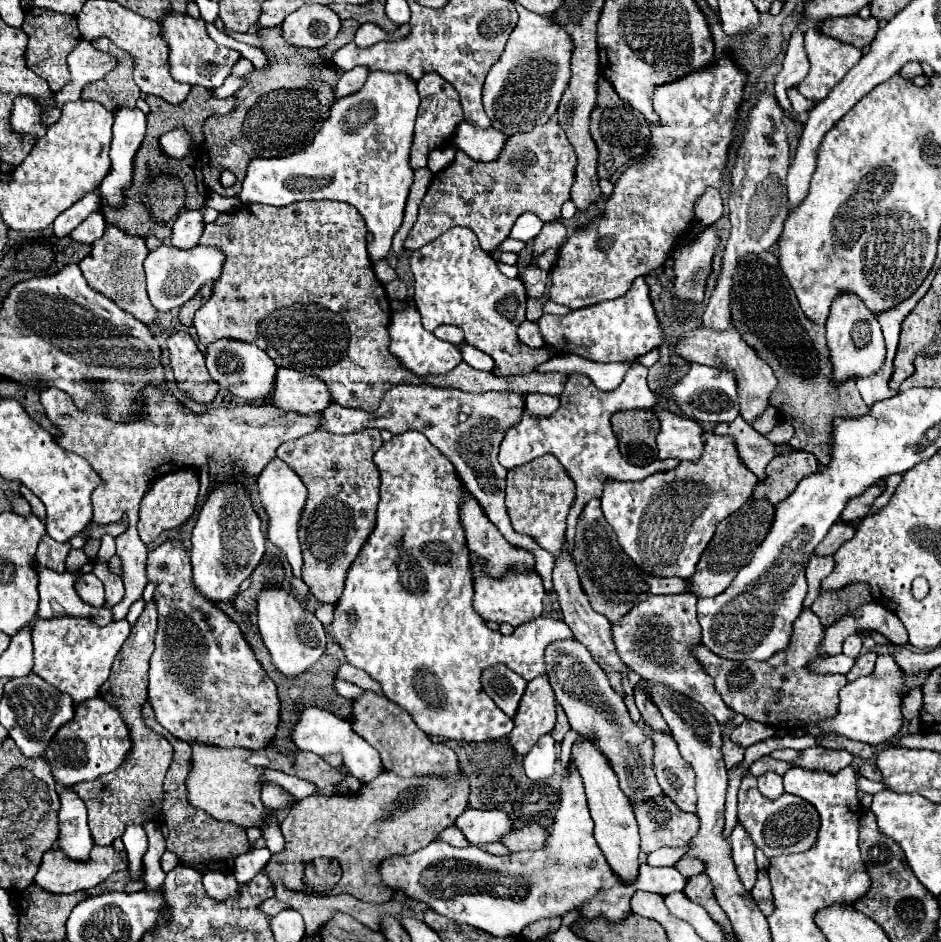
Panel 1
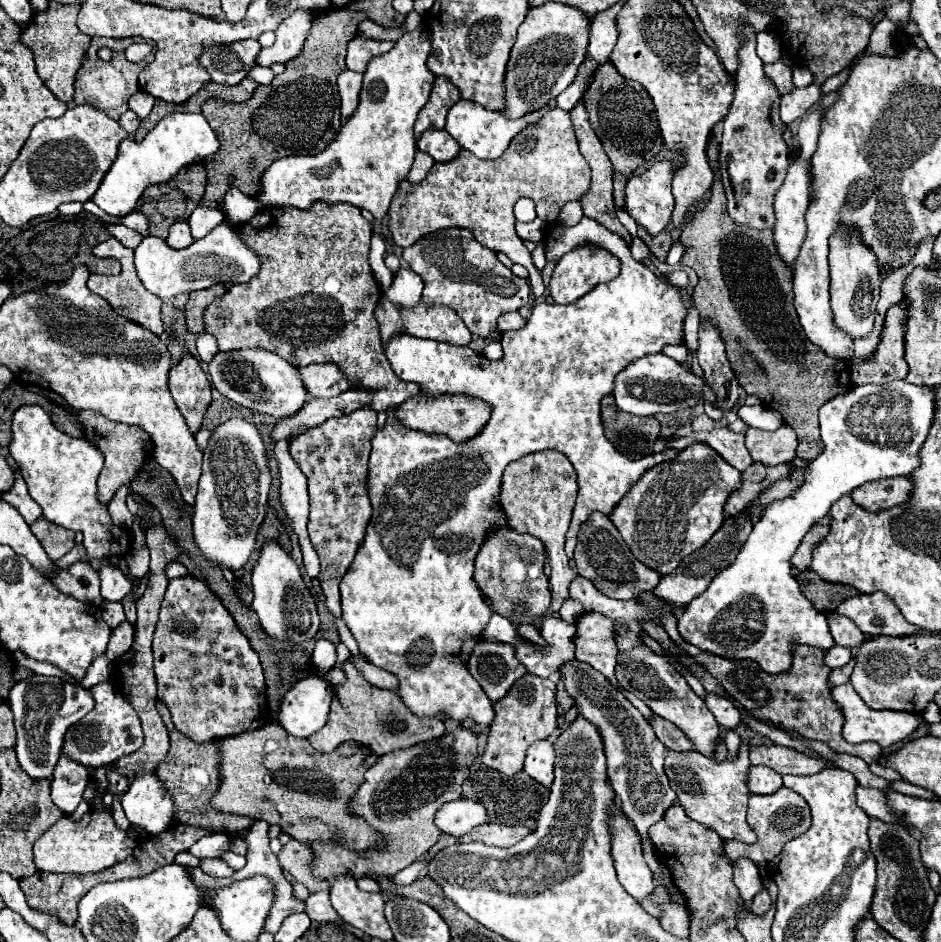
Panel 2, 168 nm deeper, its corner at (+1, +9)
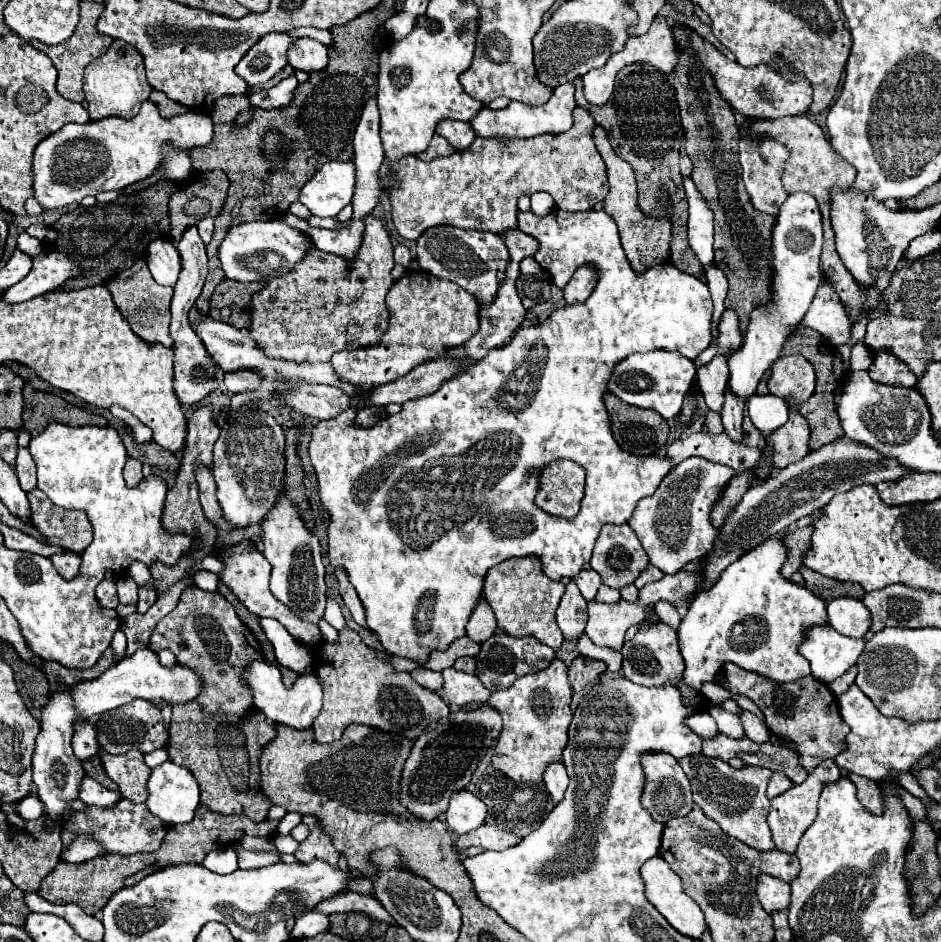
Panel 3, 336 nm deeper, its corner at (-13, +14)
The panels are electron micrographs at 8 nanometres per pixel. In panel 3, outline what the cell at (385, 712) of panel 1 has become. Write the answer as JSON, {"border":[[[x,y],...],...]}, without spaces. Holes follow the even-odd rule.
{"border":[[[346,626],[338,636],[338,642],[322,640],[312,648],[312,656],[318,664],[314,672],[322,678],[324,688],[322,712],[312,726],[318,742],[330,744],[332,740],[338,740],[350,722],[416,738],[428,720],[440,720],[450,714],[448,704],[436,692],[418,686],[418,682],[410,678],[410,672],[398,672],[390,662],[378,658],[378,654],[368,648],[352,628]]]}

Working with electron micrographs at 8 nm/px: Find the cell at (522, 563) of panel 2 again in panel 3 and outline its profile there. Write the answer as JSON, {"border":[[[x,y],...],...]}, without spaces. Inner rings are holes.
{"border":[[[534,556],[504,560],[502,564],[488,570],[484,582],[484,598],[494,610],[498,628],[516,638],[532,636],[542,644],[550,646],[552,650],[558,650],[564,642],[562,632],[558,630],[556,624],[556,608],[562,594],[564,594],[564,584],[544,576],[540,560]]]}

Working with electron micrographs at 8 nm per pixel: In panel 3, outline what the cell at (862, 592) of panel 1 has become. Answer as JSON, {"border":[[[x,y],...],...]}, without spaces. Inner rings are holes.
{"border":[[[800,566],[800,574],[802,574],[808,590],[814,590],[814,594],[818,594],[818,598],[822,598],[826,602],[830,602],[832,598],[838,598],[838,596],[854,596],[858,600],[864,596],[864,588],[860,584],[838,582],[838,580],[826,578],[806,566]]]}

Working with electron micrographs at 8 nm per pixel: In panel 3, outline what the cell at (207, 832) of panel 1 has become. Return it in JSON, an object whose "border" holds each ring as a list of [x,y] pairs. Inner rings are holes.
{"border":[[[198,702],[172,706],[170,750],[172,762],[188,768],[200,784],[200,802],[220,814],[244,814],[254,822],[268,816],[272,802],[260,788],[258,758],[262,748],[276,738],[276,722],[254,710],[248,716],[206,714]]]}

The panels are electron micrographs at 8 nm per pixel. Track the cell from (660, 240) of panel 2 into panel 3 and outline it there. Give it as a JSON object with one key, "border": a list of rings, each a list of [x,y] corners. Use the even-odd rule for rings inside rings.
{"border":[[[644,62],[630,64],[618,72],[612,100],[608,100],[604,106],[594,106],[594,104],[586,102],[580,88],[576,92],[576,102],[578,102],[578,106],[588,108],[588,112],[592,114],[596,124],[608,132],[614,152],[632,166],[632,170],[636,174],[636,182],[638,182],[638,204],[640,204],[642,212],[652,214],[652,216],[666,212],[672,218],[672,222],[674,222],[672,244],[670,244],[672,264],[678,270],[692,274],[704,282],[706,278],[700,276],[700,274],[704,274],[704,266],[698,262],[696,254],[690,250],[688,238],[686,238],[688,204],[684,200],[682,176],[680,176],[680,168],[678,168],[684,130],[682,130],[682,122],[680,122],[676,92],[672,88],[672,84],[668,82],[668,76],[662,74],[660,70],[654,70],[654,66],[644,64]],[[662,186],[670,194],[670,200],[672,200],[670,206],[662,206],[662,200],[660,200]]]}

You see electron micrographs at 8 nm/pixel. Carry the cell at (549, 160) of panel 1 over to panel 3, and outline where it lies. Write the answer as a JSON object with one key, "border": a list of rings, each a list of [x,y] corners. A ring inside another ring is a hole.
{"border":[[[576,108],[574,110],[574,126],[564,132],[564,134],[558,134],[558,136],[552,136],[552,134],[544,134],[544,136],[534,136],[534,138],[528,138],[528,140],[520,140],[520,138],[514,138],[514,140],[496,140],[496,138],[476,138],[464,152],[454,152],[452,156],[446,156],[446,158],[434,158],[432,162],[424,162],[420,160],[418,156],[406,156],[406,158],[400,158],[398,162],[394,162],[390,166],[392,170],[392,176],[396,178],[398,186],[396,188],[390,188],[388,190],[388,196],[390,196],[390,204],[392,204],[392,222],[398,230],[398,234],[406,240],[418,240],[418,236],[430,228],[430,226],[438,226],[438,224],[452,224],[452,226],[458,226],[458,228],[476,228],[476,230],[488,230],[488,232],[504,232],[508,228],[516,228],[516,212],[518,212],[518,206],[516,206],[516,198],[520,194],[534,194],[530,192],[530,188],[534,188],[536,192],[548,192],[554,200],[556,200],[556,206],[562,208],[562,210],[570,210],[570,212],[582,212],[582,210],[592,210],[596,202],[604,200],[604,196],[608,194],[608,178],[606,178],[606,166],[604,166],[604,160],[602,156],[598,154],[596,146],[594,146],[594,138],[592,138],[592,132],[596,128],[596,122],[594,118],[590,116],[590,112],[586,108]]]}

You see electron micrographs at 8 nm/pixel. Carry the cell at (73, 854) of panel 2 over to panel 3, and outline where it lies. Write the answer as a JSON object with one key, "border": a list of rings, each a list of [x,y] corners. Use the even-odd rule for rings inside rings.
{"border":[[[122,798],[114,808],[108,808],[108,810],[102,810],[98,806],[88,806],[86,812],[74,812],[68,822],[68,828],[62,834],[62,842],[66,846],[72,842],[70,838],[74,838],[76,834],[90,834],[108,850],[108,854],[130,856],[136,852],[158,850],[166,832],[168,832],[168,826],[164,822],[160,826],[160,818],[154,818],[154,814],[150,814],[150,810],[144,804],[134,804]]]}

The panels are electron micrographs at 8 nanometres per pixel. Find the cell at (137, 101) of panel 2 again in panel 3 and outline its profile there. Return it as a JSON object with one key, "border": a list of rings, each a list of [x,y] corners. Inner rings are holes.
{"border":[[[146,100],[140,108],[140,112],[126,120],[126,118],[102,118],[98,122],[86,122],[86,124],[66,124],[56,134],[50,134],[44,138],[36,152],[34,152],[34,198],[42,204],[42,208],[64,208],[70,204],[80,204],[84,196],[96,196],[98,192],[106,190],[122,190],[134,182],[146,180],[152,176],[162,160],[162,146],[170,144],[174,148],[198,148],[206,146],[212,140],[212,120],[208,114],[200,114],[196,110],[188,110],[182,116],[176,118],[162,118],[158,114],[158,108]]]}

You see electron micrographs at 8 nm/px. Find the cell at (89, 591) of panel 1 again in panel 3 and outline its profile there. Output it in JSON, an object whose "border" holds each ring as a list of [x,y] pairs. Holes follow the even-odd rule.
{"border":[[[58,552],[58,554],[52,554],[50,556],[54,568],[58,570],[58,574],[62,578],[68,578],[72,580],[74,574],[78,574],[78,566],[80,566],[80,556],[74,554],[74,552]]]}

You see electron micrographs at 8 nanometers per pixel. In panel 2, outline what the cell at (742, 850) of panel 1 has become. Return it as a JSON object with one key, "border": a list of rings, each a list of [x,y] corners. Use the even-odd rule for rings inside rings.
{"border":[[[736,859],[734,861],[734,883],[740,889],[740,897],[746,903],[752,903],[756,891],[760,891],[760,873],[758,867],[750,859]]]}

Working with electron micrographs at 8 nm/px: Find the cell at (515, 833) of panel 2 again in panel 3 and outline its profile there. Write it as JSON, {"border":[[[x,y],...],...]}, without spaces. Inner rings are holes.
{"border":[[[482,824],[478,830],[472,830],[470,834],[462,834],[456,838],[456,846],[460,850],[464,848],[470,848],[470,846],[482,846],[486,850],[504,850],[504,848],[510,848],[514,844],[518,844],[520,838],[516,838],[514,834],[508,834],[496,826],[488,826],[488,824]]]}

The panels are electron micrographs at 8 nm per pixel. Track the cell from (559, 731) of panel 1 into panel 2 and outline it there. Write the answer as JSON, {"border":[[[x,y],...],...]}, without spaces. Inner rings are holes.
{"border":[[[560,681],[558,685],[556,685],[558,689],[556,689],[556,701],[558,701],[558,713],[560,715],[564,715],[564,713],[568,713],[570,709],[572,709],[572,705],[574,705],[574,701],[572,701],[572,697],[568,697],[566,695],[566,691],[564,691],[564,683]]]}

